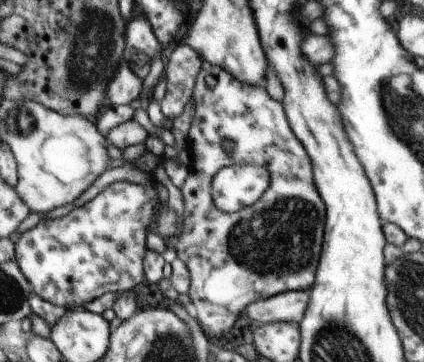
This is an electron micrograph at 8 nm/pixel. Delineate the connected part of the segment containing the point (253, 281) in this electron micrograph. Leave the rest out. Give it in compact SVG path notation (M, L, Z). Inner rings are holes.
M202 61L191 99L195 103L195 111L186 139L191 161L186 167L187 176L179 188L184 203L183 228L175 241L175 249L176 258L183 261L188 269L190 284L187 293L195 308L195 317L204 335L217 339L233 327L239 313L250 303L285 293L289 289L309 289L321 249L325 213L311 181L310 156L305 153L306 148L292 131L279 102L271 99L261 85L248 86L223 68ZM207 75L215 80L211 87L205 84ZM227 140L232 143L230 150L224 148ZM237 164L264 167L269 174L269 185L253 205L245 206L237 213L224 212L210 202L212 177L222 167Z

